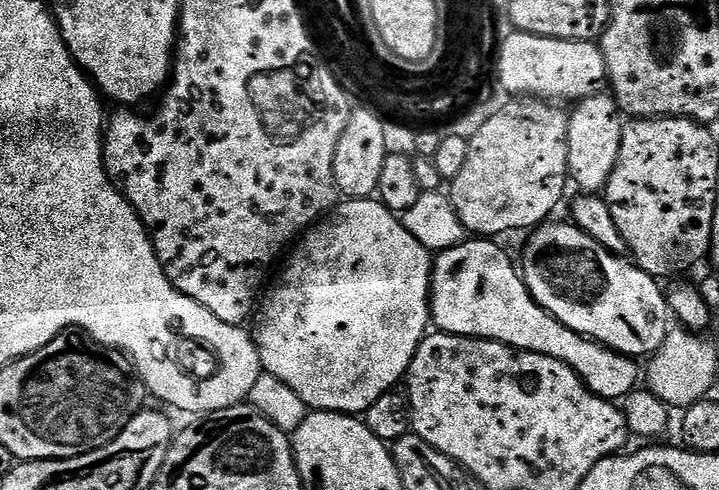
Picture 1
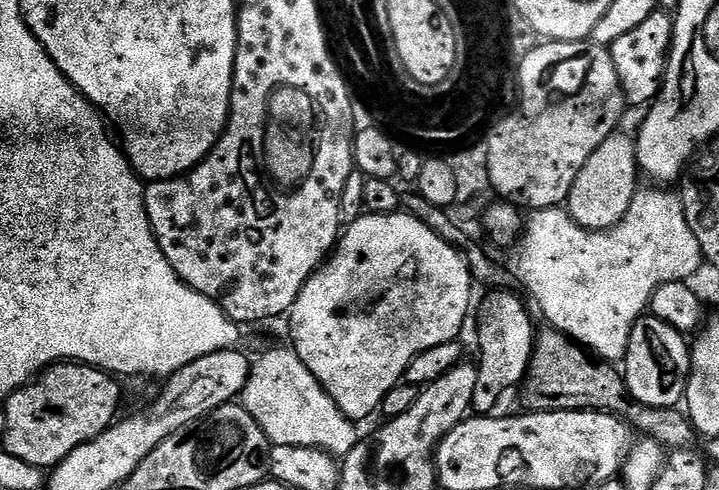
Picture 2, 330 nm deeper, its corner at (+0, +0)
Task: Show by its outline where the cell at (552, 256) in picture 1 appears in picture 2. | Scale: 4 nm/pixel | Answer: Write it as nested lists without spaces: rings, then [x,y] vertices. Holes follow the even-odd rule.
[[[645,314],[636,321],[622,364],[622,375],[632,399],[651,408],[675,408],[683,401],[687,378],[691,372],[690,344],[685,333],[662,322],[656,316]]]

